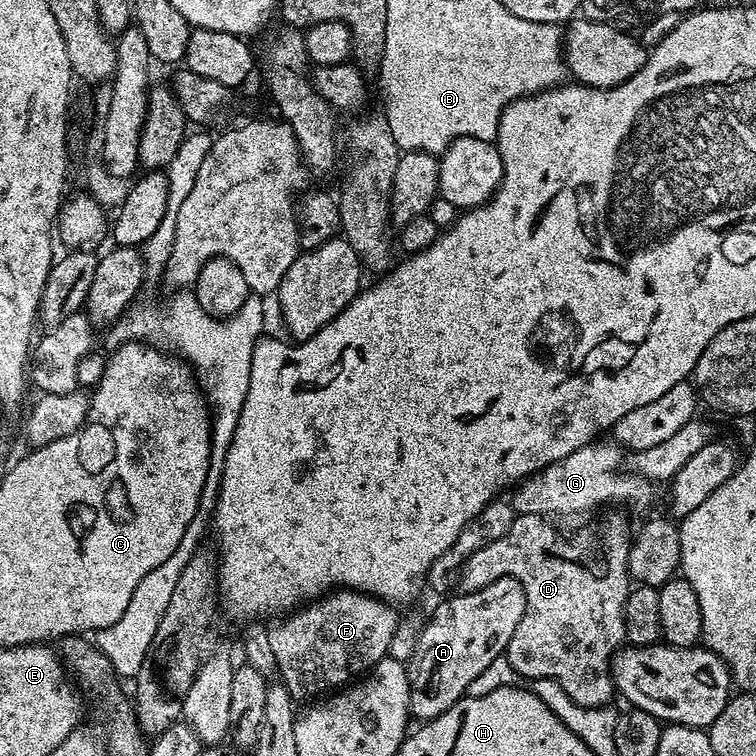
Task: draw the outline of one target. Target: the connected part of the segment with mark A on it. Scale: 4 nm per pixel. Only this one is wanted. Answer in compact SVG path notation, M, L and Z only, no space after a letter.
M509 576L490 582L482 590L455 595L444 598L449 600L433 610L428 625L416 640L416 661L407 665L411 715L420 722L441 716L452 704L464 699L474 678L485 675L487 668L505 655L526 610L522 582Z

